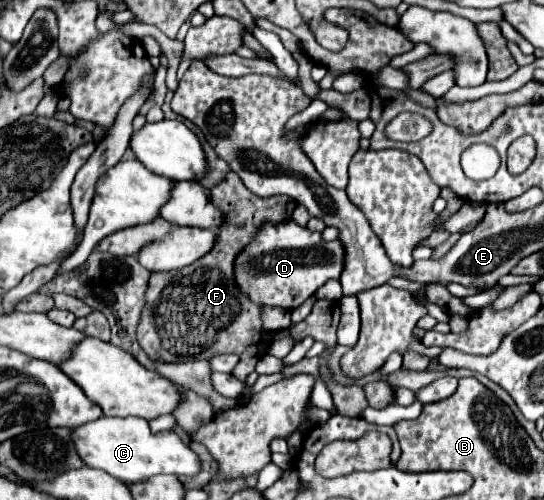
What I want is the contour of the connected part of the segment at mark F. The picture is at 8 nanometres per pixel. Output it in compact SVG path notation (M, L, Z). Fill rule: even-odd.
M229 172L227 180L211 190L211 198L227 216L227 224L219 230L219 244L215 244L213 252L203 256L203 260L197 260L187 268L151 274L151 290L147 290L147 308L143 310L137 328L137 340L153 362L175 364L209 360L215 354L233 352L241 358L233 374L245 380L263 356L263 352L257 350L267 350L273 342L273 332L263 328L263 306L251 302L251 298L235 284L235 258L251 244L263 224L289 220L297 204L289 196L255 196L243 186L235 172Z

